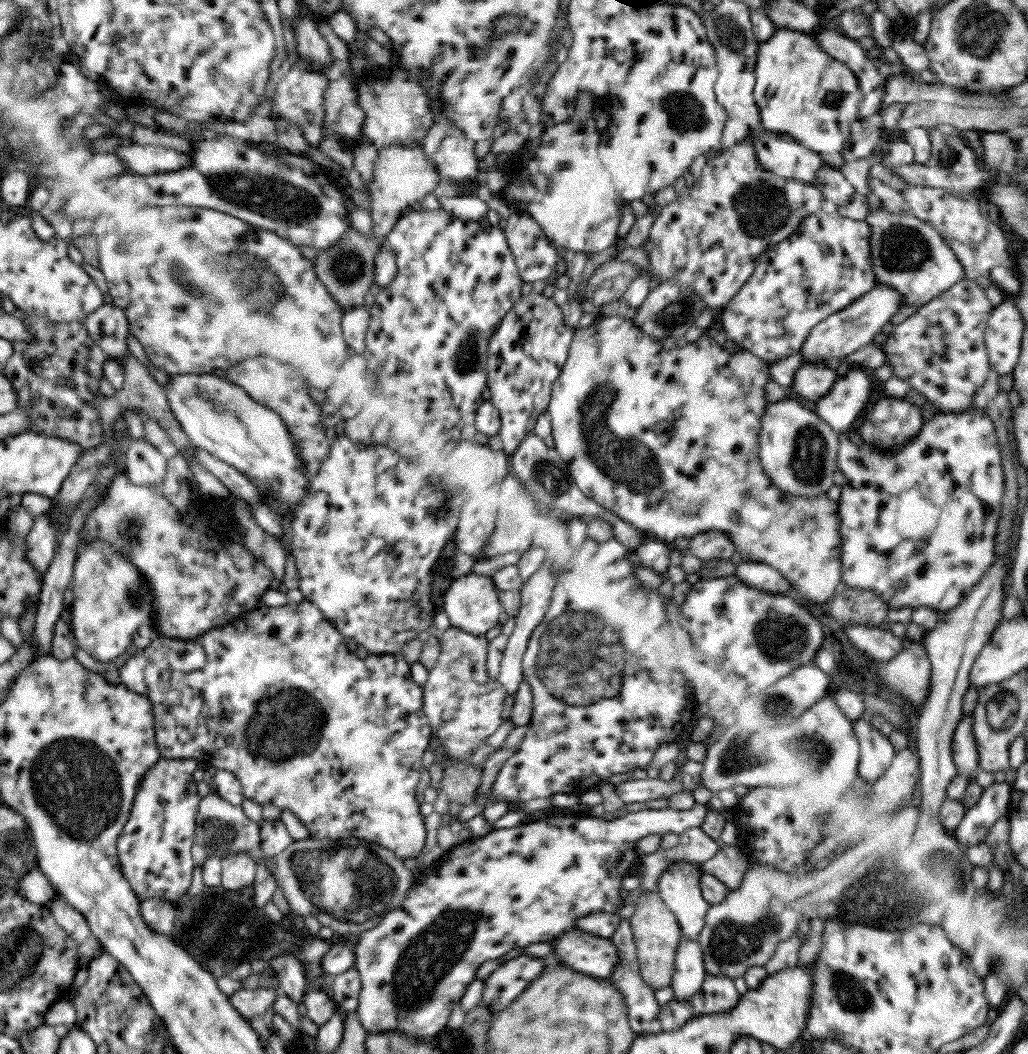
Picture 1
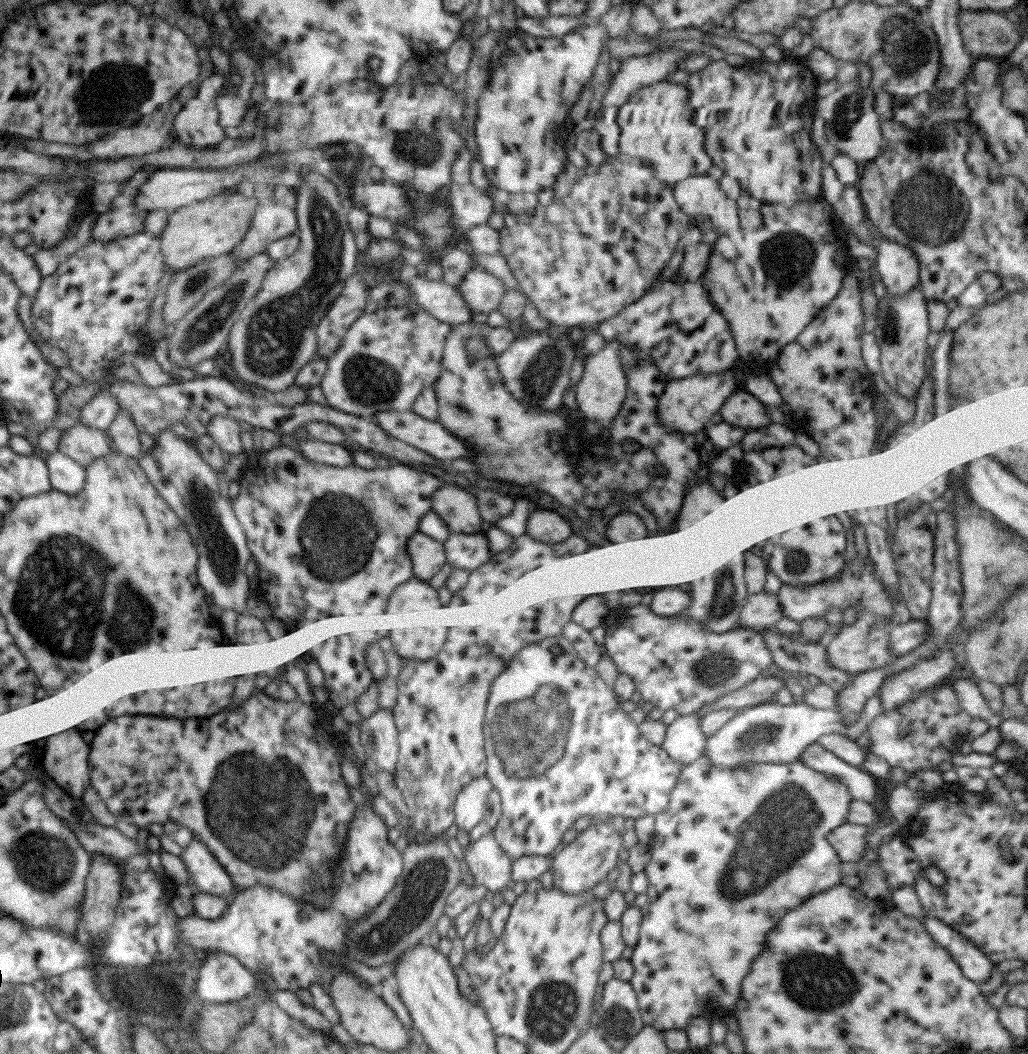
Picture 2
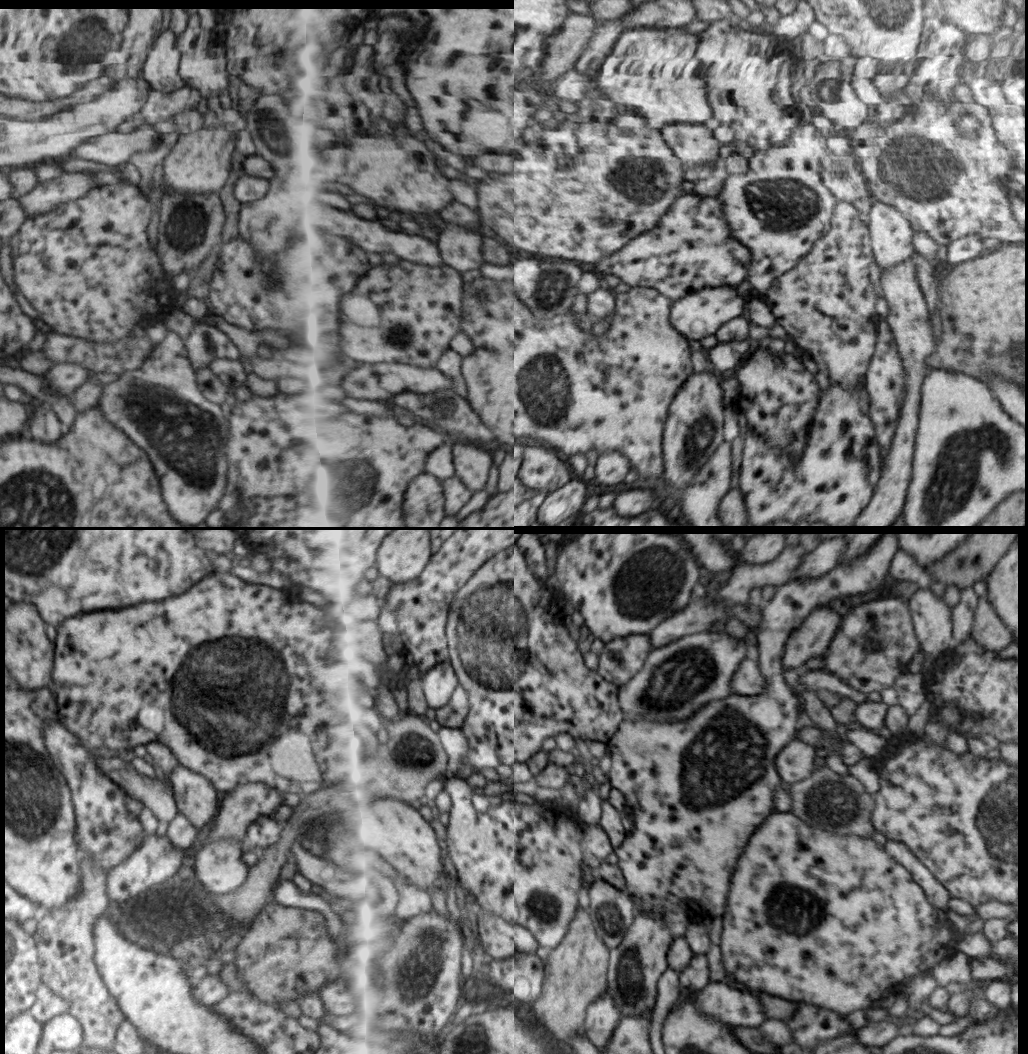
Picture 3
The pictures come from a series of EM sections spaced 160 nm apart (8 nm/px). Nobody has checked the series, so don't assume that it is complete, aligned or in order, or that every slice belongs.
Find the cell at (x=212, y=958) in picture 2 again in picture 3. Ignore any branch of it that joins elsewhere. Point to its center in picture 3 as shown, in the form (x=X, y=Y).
(x=221, y=864)

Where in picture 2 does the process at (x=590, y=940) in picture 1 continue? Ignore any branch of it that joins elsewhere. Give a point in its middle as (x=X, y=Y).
(x=426, y=981)

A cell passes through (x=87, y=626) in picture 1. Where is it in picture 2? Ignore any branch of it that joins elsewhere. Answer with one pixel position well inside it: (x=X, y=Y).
(x=66, y=755)

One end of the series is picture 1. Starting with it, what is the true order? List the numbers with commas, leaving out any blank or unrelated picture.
1, 3, 2

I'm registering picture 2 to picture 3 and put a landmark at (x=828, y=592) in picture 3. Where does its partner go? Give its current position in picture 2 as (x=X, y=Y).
(x=887, y=679)

